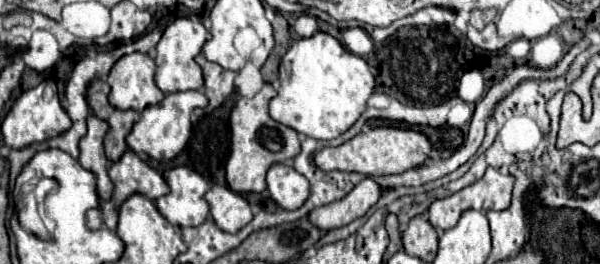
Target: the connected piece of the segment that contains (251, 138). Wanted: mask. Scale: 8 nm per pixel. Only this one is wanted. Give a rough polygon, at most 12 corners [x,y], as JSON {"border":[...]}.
{"border":[[265,83],[231,111],[227,183],[261,193],[265,175],[301,151],[271,119]]}

